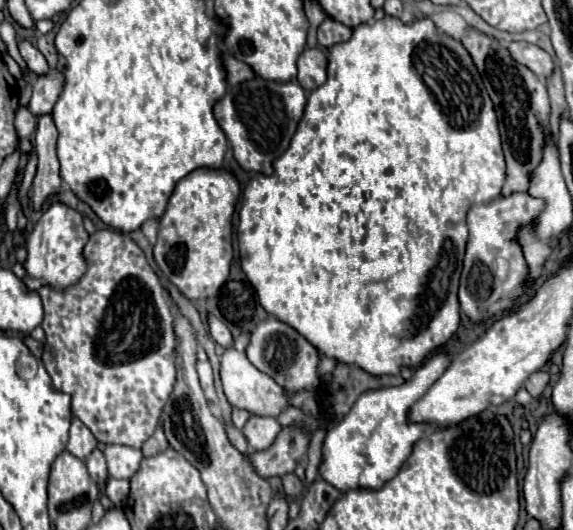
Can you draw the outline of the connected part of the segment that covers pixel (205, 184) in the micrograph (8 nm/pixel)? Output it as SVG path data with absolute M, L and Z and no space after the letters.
M196 169L178 181L166 213L160 219L154 259L160 271L190 299L210 299L230 273L232 215L240 195L238 181L224 169Z

